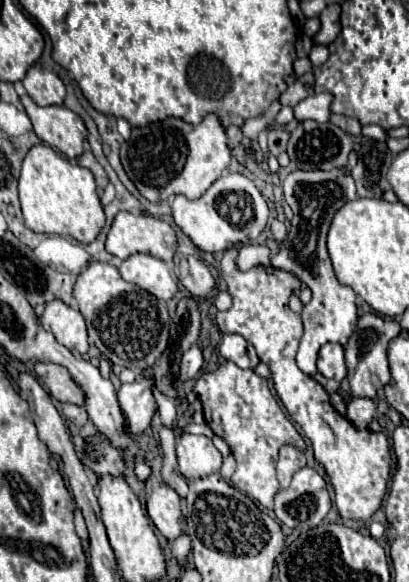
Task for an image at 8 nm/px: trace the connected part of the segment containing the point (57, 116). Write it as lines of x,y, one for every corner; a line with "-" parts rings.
22,96
22,104
26,108
26,114
32,120
34,132
38,138
52,148
66,154
70,160
78,160
84,152
86,144
86,124
84,120
68,110
66,106
38,106
32,102
32,98

